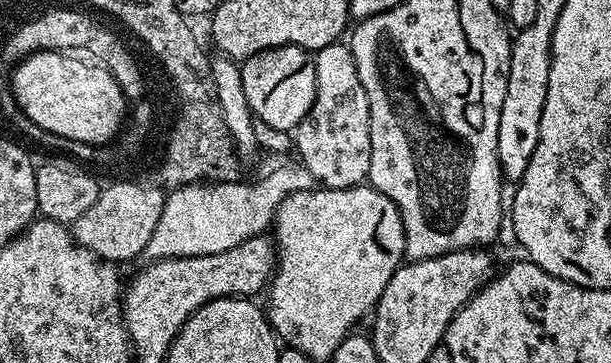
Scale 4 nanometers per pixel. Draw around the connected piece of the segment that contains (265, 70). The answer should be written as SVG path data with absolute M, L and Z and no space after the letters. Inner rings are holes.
M269 46L242 59L239 71L245 100L249 100L249 108L256 119L275 130L294 131L315 99L315 63L312 55L299 46Z

